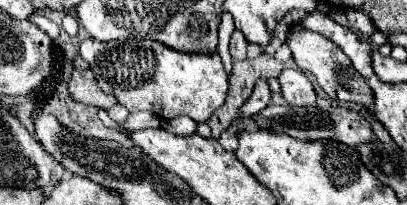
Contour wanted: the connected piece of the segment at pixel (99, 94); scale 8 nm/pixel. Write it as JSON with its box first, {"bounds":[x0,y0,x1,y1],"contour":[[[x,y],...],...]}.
{"bounds":[67,70,117,110],"contour":[[[73,70],[67,90],[69,90],[69,96],[75,102],[81,102],[81,104],[97,106],[97,108],[103,108],[103,110],[117,104],[117,100],[111,94],[105,94],[97,86],[97,82],[95,82],[95,78],[91,76],[89,70]]]}

